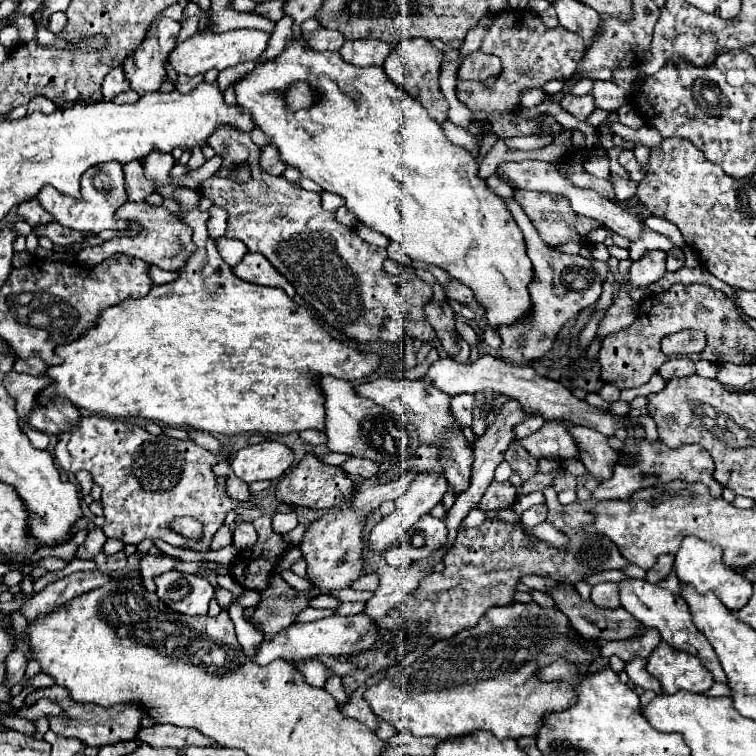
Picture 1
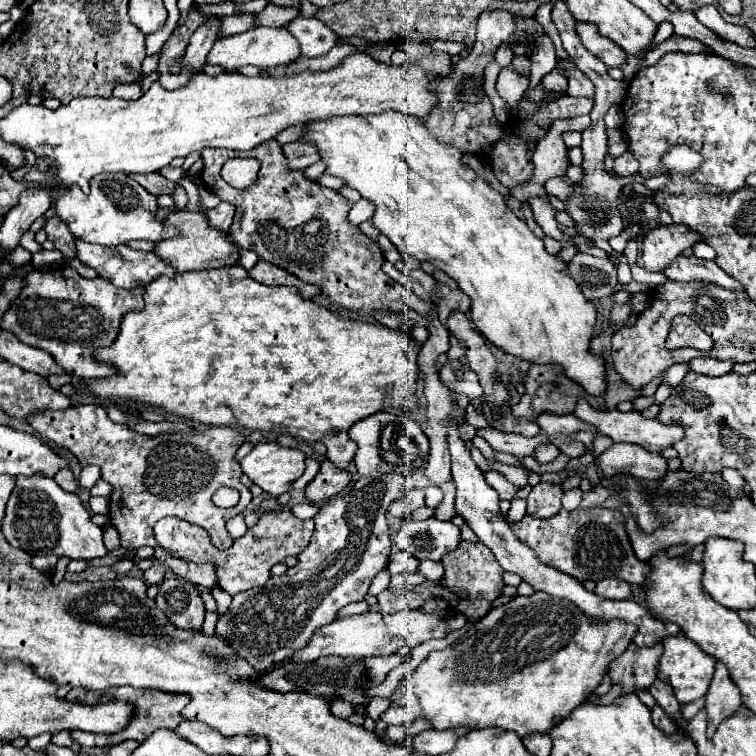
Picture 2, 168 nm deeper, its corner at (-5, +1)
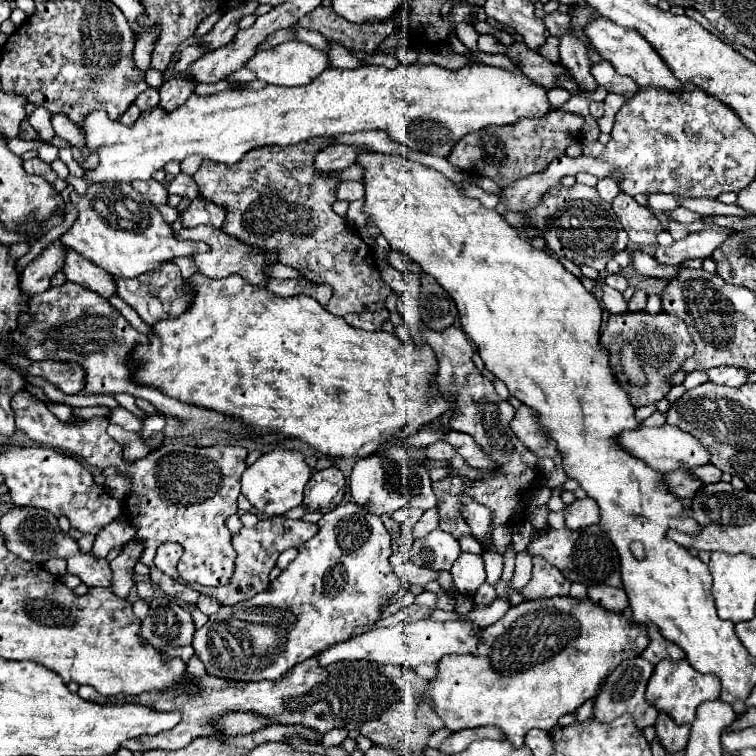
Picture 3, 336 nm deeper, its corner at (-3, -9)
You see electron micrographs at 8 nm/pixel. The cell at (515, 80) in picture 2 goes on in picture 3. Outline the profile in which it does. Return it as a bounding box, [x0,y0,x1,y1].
[455,23,479,52]

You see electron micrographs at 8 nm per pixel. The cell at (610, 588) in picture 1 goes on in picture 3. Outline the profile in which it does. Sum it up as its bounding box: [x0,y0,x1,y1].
[589,584,629,612]

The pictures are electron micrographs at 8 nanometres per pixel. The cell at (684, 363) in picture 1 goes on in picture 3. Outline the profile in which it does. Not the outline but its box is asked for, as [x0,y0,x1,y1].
[707,366,749,388]

